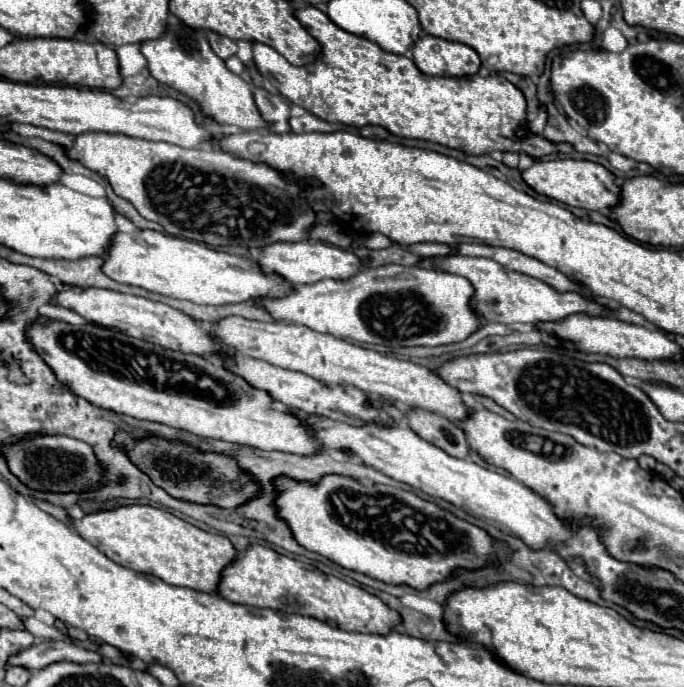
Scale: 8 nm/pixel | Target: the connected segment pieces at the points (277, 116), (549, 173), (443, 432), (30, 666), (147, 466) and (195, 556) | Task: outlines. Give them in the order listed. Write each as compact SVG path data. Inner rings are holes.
M254 88L254 100L256 100L256 106L258 106L260 114L264 116L264 120L268 120L272 124L270 126L272 132L276 132L276 134L290 132L290 126L288 126L290 108L284 100L272 96L264 88Z
M536 160L530 168L522 170L522 180L542 196L550 200L564 202L568 206L578 206L586 210L610 210L620 196L618 184L614 184L614 176L600 164L588 160Z
M408 410L408 422L410 428L424 440L428 440L430 444L442 448L444 452L448 452L454 458L468 458L468 444L466 444L466 436L460 428L456 428L456 424L440 414L428 412L428 410Z
M54 640L54 642L40 642L32 648L24 648L16 654L12 654L6 662L6 668L10 666L22 666L26 670L42 670L52 662L100 662L100 656L96 652L84 650L80 644L68 642L68 640Z
M124 432L116 434L114 444L124 444L130 460L140 466L140 470L146 472L156 486L164 488L174 498L182 498L196 504L220 504L222 508L236 508L258 492L258 486L236 468L236 462L230 456L196 452L188 444L168 442L164 438L148 438L136 442Z
M124 506L124 508L112 510L112 512L88 514L82 520L72 520L72 524L84 540L88 540L96 548L100 548L100 552L104 552L116 564L120 564L124 568L132 568L142 574L152 574L172 586L196 588L198 592L218 592L218 584L220 584L220 576L222 576L224 568L228 564L232 564L232 560L238 558L234 544L226 536L204 532L204 530L176 518L174 514L160 510L160 508L152 508L152 506Z

